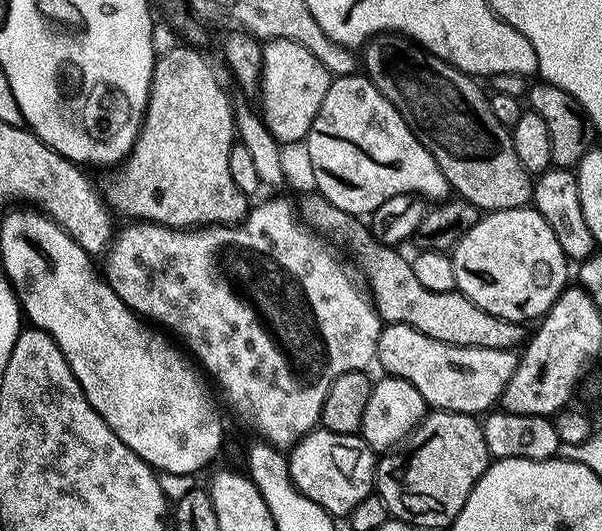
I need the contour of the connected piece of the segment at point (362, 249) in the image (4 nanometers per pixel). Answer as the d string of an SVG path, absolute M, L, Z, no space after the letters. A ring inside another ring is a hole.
M312 196L305 201L305 213L303 212L305 223L330 242L338 246L341 244L347 252L354 253L354 259L361 264L361 269L369 280L367 293L382 322L390 325L409 325L415 331L431 339L439 339L439 343L448 345L470 345L480 349L513 349L526 340L527 329L524 324L499 319L483 311L483 307L471 303L471 299L458 293L456 288L451 291L427 291L427 287L423 287L423 283L415 279L410 258L397 253L401 251L394 246L382 245L374 240L368 224L360 216L339 211L339 207L335 207L326 197Z

